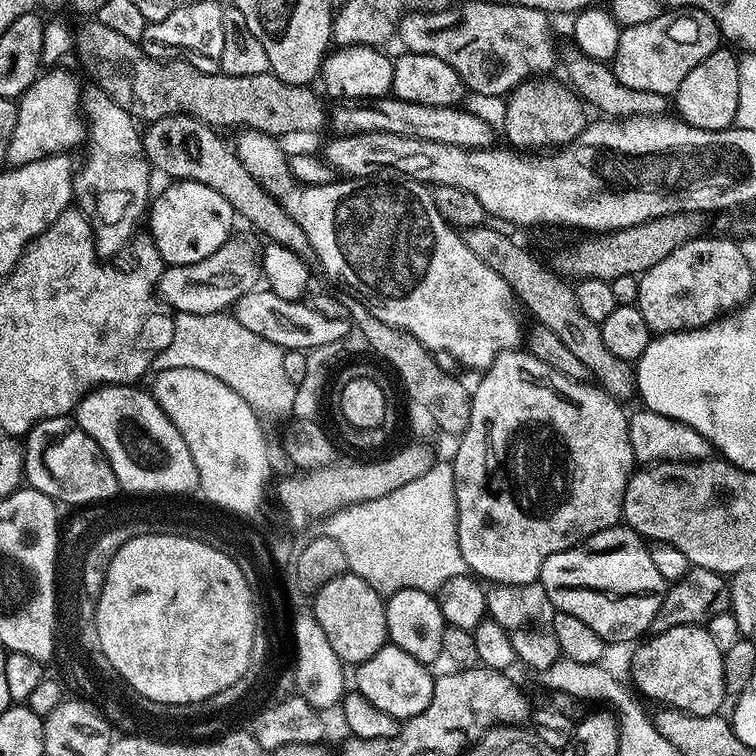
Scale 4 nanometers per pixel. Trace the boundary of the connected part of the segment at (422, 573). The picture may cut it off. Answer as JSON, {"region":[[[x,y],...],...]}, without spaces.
{"region":[[[433,462],[422,478],[406,482],[406,486],[386,494],[386,498],[352,504],[341,512],[335,512],[328,517],[326,527],[326,534],[341,543],[342,550],[346,550],[348,572],[370,582],[376,592],[385,597],[393,596],[398,590],[426,590],[436,594],[440,587],[450,582],[450,578],[458,578],[468,572],[466,558],[462,558],[462,550],[458,546],[454,470],[448,462]]]}

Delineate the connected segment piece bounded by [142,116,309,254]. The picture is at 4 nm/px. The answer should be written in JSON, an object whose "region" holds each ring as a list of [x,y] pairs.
{"region":[[[171,116],[161,120],[153,120],[147,125],[148,133],[143,133],[144,153],[148,156],[149,165],[166,175],[173,181],[193,180],[210,186],[210,190],[218,190],[226,202],[230,202],[233,213],[244,220],[249,220],[269,241],[282,244],[295,252],[304,254],[309,251],[306,230],[294,222],[288,211],[275,200],[263,186],[242,166],[235,151],[223,140],[217,129],[209,124],[198,122],[189,116]]]}

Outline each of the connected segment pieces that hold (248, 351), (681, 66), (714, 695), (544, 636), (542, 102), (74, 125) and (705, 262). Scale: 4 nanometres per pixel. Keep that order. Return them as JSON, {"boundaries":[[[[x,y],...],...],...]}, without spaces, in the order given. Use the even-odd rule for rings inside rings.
{"boundaries":[[[[227,311],[214,314],[176,312],[170,346],[156,355],[152,368],[169,374],[180,372],[183,368],[214,374],[214,378],[226,382],[226,386],[230,386],[230,390],[240,395],[257,413],[265,414],[268,410],[287,413],[294,402],[296,384],[290,382],[286,374],[284,354],[285,349],[246,330],[246,326]]],[[[697,8],[667,11],[661,11],[654,18],[650,18],[650,22],[642,22],[629,28],[621,27],[618,50],[610,61],[610,67],[622,86],[630,86],[630,90],[650,91],[671,97],[678,90],[678,86],[682,86],[682,78],[686,78],[686,74],[690,74],[690,70],[694,70],[694,66],[698,66],[702,58],[710,58],[710,54],[714,54],[714,50],[721,47],[720,27],[714,18],[710,18],[710,14]]],[[[699,624],[674,626],[665,632],[649,635],[640,646],[641,648],[632,656],[631,683],[641,697],[649,696],[650,699],[657,700],[660,706],[667,706],[679,712],[689,712],[691,716],[715,716],[721,711],[720,707],[726,703],[722,678],[724,653],[718,650],[718,646],[714,646],[714,638],[710,638],[707,627]]],[[[538,582],[534,584],[497,584],[487,589],[488,616],[510,638],[516,659],[528,668],[537,668],[540,674],[547,673],[554,662],[561,660],[558,634],[554,632],[556,607],[550,602],[550,594]]],[[[529,78],[513,88],[507,97],[506,122],[502,129],[513,149],[536,154],[539,148],[559,150],[572,143],[588,127],[590,116],[584,113],[585,103],[563,83],[552,78]],[[512,143],[512,144],[511,144]]],[[[52,66],[40,75],[22,95],[16,105],[18,122],[8,147],[8,164],[15,166],[41,160],[47,156],[67,153],[75,144],[85,143],[86,116],[80,113],[80,80],[64,66]]],[[[704,236],[701,240],[689,238],[678,250],[666,254],[662,262],[641,272],[639,278],[635,306],[654,334],[707,328],[718,317],[735,313],[754,296],[752,264],[747,254],[734,241],[719,240],[716,236]]]]}

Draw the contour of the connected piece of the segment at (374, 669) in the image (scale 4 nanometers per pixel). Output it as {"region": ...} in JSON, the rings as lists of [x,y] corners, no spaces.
{"region":[[[387,643],[378,654],[363,660],[355,665],[356,684],[355,691],[361,692],[378,710],[386,710],[398,721],[405,721],[414,714],[422,714],[426,706],[430,706],[430,698],[434,694],[435,679],[429,665],[418,662],[418,658],[410,658],[406,650],[402,650],[397,644]]]}

